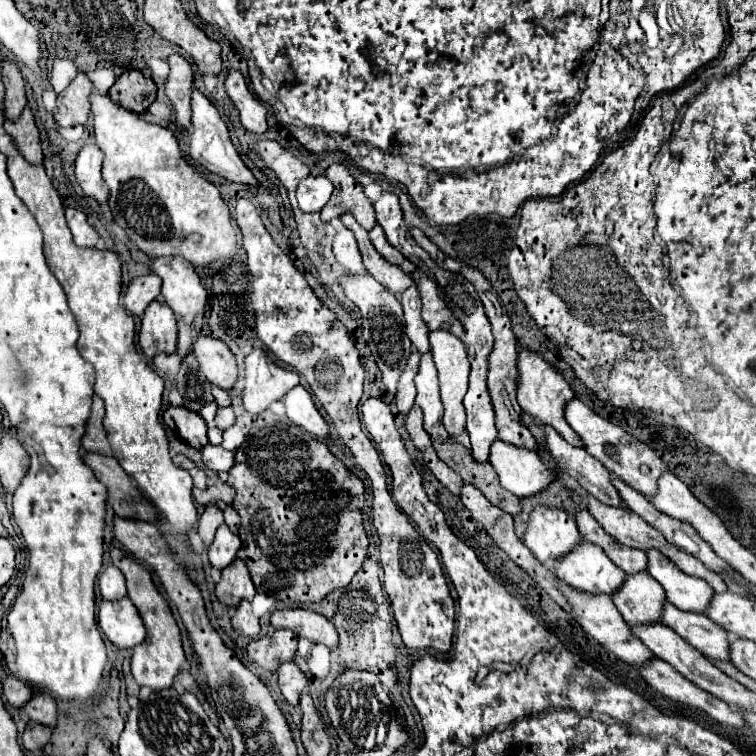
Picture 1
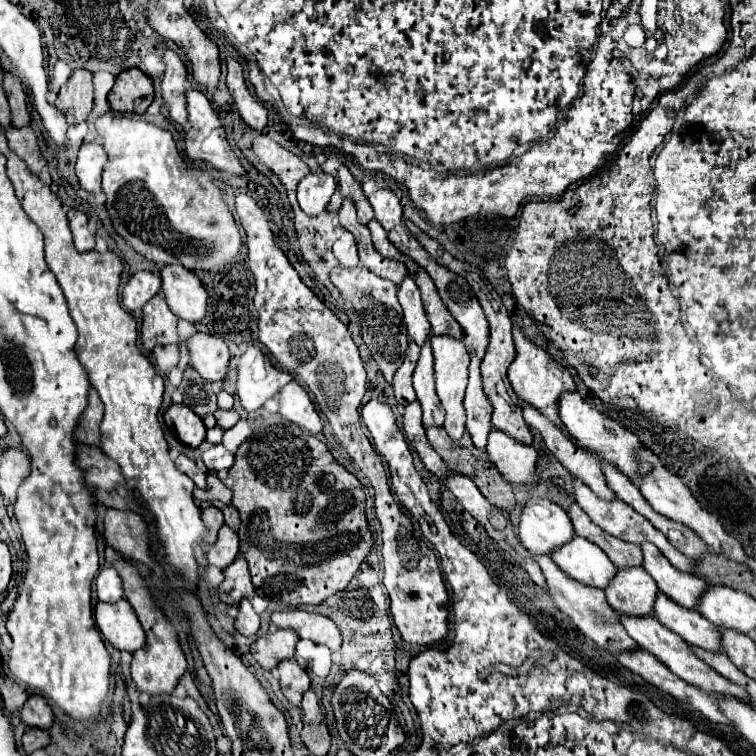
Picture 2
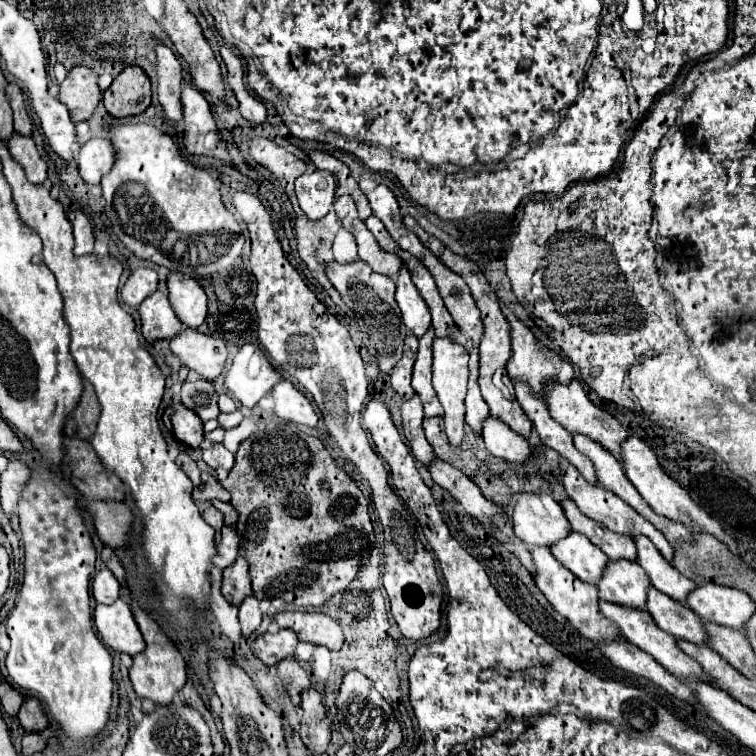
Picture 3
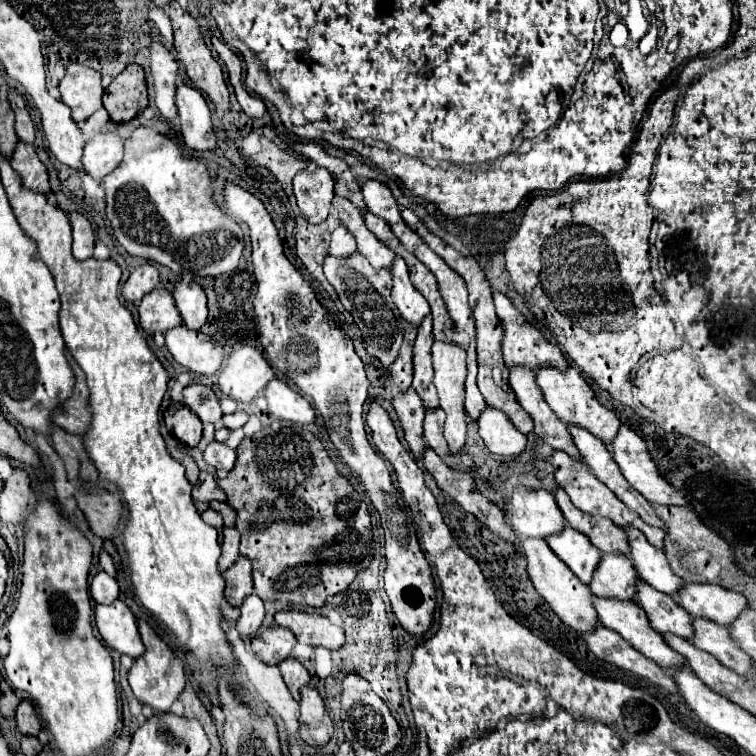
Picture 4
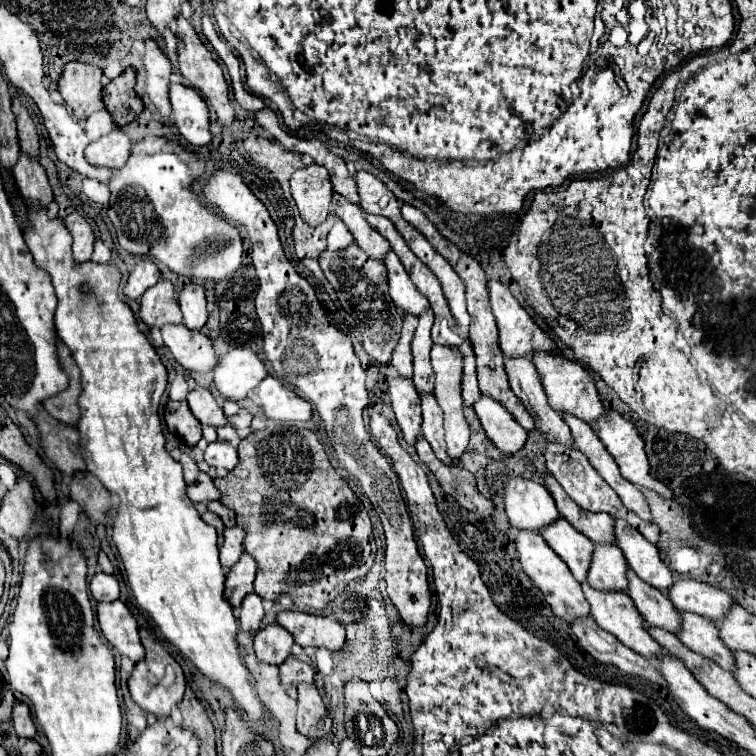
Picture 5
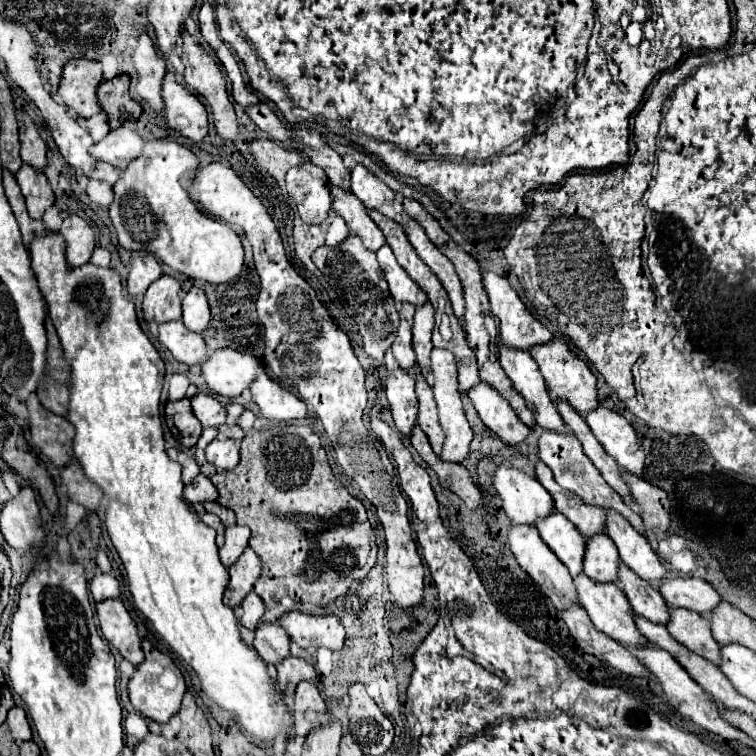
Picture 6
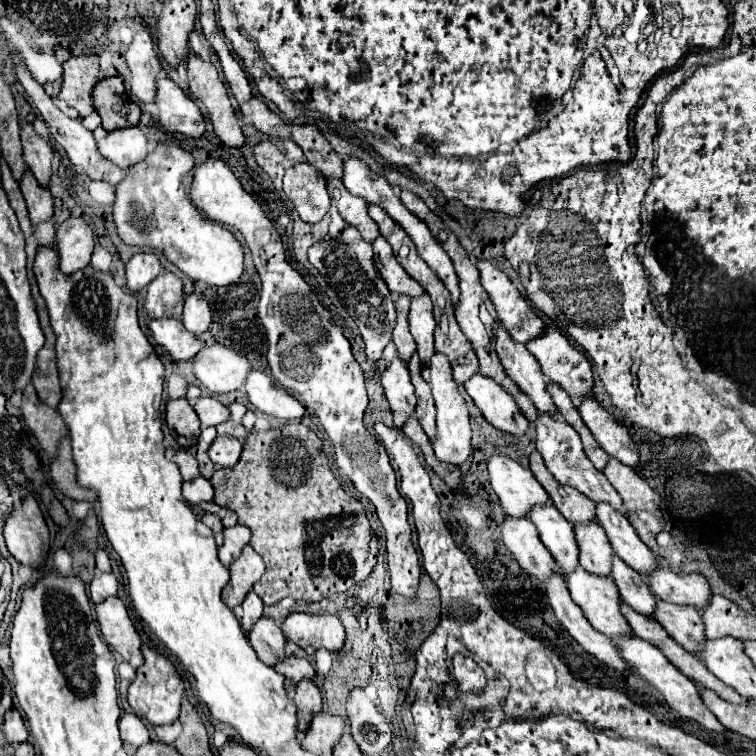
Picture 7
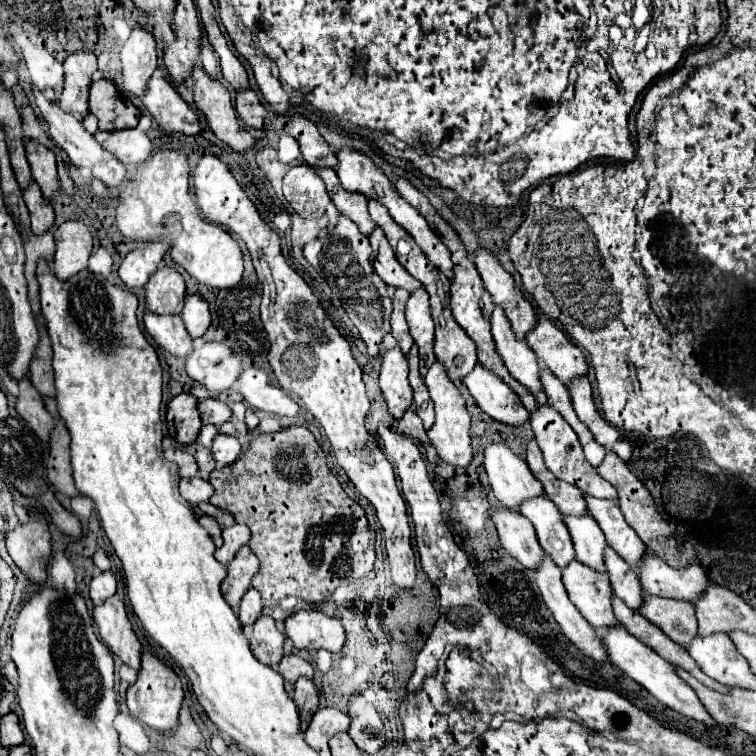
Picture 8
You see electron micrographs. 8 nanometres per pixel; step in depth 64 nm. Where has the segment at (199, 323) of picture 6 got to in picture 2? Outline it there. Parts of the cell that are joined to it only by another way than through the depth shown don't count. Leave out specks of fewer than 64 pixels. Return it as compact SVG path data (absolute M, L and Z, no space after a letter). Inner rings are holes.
M164 264L160 268L160 278L166 302L178 318L190 322L204 318L208 294L196 274L188 272L182 264Z

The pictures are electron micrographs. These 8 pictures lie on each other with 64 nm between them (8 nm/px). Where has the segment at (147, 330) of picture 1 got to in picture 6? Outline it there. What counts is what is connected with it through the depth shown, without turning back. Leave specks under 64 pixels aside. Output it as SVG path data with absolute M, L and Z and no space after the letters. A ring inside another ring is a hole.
M162 276L158 278L144 294L142 302L142 312L144 318L150 322L170 322L182 318L182 308L180 308L180 284L172 276Z

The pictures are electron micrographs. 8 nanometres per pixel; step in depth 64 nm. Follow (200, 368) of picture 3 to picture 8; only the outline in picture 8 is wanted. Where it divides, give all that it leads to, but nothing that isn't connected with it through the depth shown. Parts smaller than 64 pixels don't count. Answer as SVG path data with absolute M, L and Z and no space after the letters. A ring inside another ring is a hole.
M146 312L144 326L154 342L172 356L188 356L194 350L194 340L188 336L180 316L156 316Z

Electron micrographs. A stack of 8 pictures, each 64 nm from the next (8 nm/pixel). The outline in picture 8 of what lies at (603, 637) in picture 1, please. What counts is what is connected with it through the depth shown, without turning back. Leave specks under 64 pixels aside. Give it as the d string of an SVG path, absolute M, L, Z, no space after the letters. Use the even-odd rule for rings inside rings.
M496 508L494 524L498 528L498 536L502 546L524 566L530 570L536 570L536 564L540 564L540 556L544 556L544 550L540 548L536 540L534 526L526 516L520 512L508 510L508 508Z

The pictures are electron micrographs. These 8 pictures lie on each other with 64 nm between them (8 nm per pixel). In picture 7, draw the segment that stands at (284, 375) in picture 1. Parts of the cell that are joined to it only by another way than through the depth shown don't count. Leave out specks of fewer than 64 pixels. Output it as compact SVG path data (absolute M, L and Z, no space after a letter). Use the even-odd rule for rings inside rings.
M220 344L202 348L192 362L196 378L216 394L236 392L252 370L244 356Z

